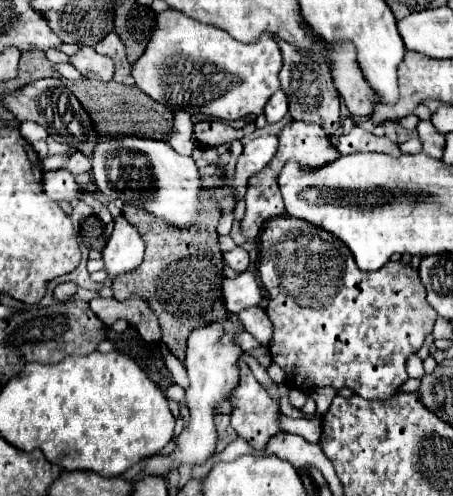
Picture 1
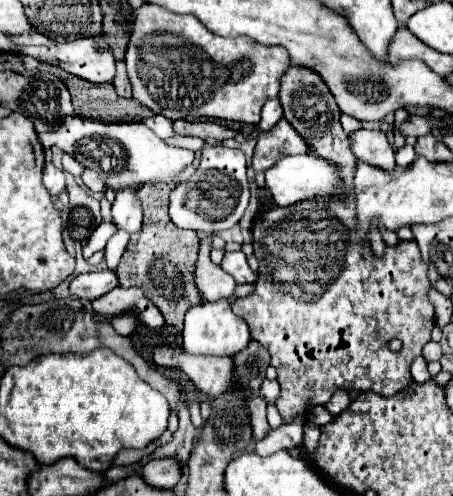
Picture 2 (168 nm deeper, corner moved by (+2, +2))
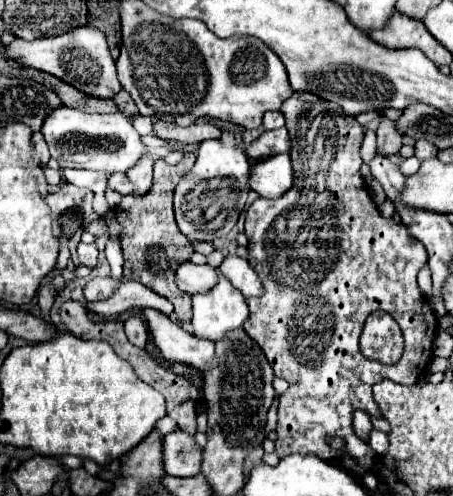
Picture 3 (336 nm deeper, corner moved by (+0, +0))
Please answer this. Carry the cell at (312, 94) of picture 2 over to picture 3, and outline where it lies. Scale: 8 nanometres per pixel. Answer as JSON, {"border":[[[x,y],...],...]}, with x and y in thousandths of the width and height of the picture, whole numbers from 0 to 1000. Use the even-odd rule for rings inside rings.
{"border":[[[647,185],[642,198],[634,198],[620,214],[620,226],[634,242],[634,262],[638,262],[638,278],[647,286],[647,298],[642,298],[642,327],[647,327],[647,343],[651,343],[651,375],[616,403],[594,403],[594,399],[567,399],[550,419],[545,419],[545,431],[541,431],[541,472],[550,480],[550,532],[558,536],[558,544],[572,552],[576,569],[581,569],[581,581],[585,581],[585,593],[572,597],[572,601],[545,601],[545,617],[550,617],[550,645],[541,649],[541,669],[581,702],[594,734],[603,738],[607,746],[607,758],[616,762],[629,762],[638,770],[638,782],[629,794],[620,794],[620,806],[616,806],[616,823],[611,823],[611,911],[620,923],[638,919],[638,915],[695,915],[704,919],[709,927],[735,927],[740,923],[740,907],[726,903],[726,883],[762,883],[762,895],[766,895],[766,911],[779,919],[779,923],[792,923],[797,931],[819,931],[819,923],[828,919],[828,911],[815,903],[810,891],[801,891],[784,871],[779,871],[779,859],[775,859],[775,835],[779,827],[806,827],[815,831],[819,839],[841,839],[837,835],[837,823],[828,819],[823,802],[819,802],[819,778],[845,762],[859,762],[868,770],[881,770],[890,778],[907,778],[916,774],[929,754],[943,746],[947,730],[951,730],[951,718],[956,718],[956,685],[960,685],[960,673],[965,673],[965,641],[960,633],[951,637],[951,617],[947,609],[938,605],[938,597],[929,593],[925,577],[921,577],[921,548],[943,532],[943,504],[934,504],[934,492],[929,488],[916,488],[916,480],[907,480],[907,472],[898,472],[898,460],[890,452],[876,452],[872,444],[863,440],[845,440],[837,431],[837,423],[828,419],[823,403],[819,403],[819,391],[810,383],[810,371],[797,355],[797,331],[801,331],[801,319],[797,319],[797,290],[801,290],[801,274],[806,274],[806,258],[775,234],[757,230],[757,222],[740,210],[740,206],[726,206],[726,202],[713,202],[687,185]],[[828,625],[845,625],[854,633],[863,633],[876,653],[885,657],[890,665],[890,681],[894,681],[894,706],[890,706],[890,718],[881,730],[854,738],[854,734],[841,734],[841,730],[828,730],[828,726],[815,726],[797,714],[792,706],[792,677],[797,677],[797,665],[801,665],[801,653],[810,645],[810,637]]]}

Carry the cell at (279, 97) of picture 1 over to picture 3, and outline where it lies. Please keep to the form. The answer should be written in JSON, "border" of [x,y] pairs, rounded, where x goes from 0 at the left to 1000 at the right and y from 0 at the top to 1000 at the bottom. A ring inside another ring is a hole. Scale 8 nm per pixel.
{"border":[[[616,222],[585,226],[585,234],[581,234],[581,258],[585,262],[607,262],[607,258],[620,258],[620,254],[629,254],[625,226],[616,226]]]}

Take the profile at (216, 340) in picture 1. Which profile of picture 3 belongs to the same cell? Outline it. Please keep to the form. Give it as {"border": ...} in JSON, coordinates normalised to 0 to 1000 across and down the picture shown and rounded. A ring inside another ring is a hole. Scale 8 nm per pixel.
{"border":[[[488,556],[475,585],[426,597],[426,677],[466,690],[492,685],[506,669],[536,661],[545,633],[550,625],[536,593]]]}

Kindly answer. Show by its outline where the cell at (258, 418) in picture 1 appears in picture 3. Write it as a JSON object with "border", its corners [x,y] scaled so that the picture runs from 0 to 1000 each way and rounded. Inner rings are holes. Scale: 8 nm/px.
{"border":[[[316,621],[311,633],[364,726],[417,734],[444,750],[453,750],[475,726],[475,698],[466,690],[448,690],[444,681],[422,677],[395,653],[386,653],[386,645],[333,621]]]}

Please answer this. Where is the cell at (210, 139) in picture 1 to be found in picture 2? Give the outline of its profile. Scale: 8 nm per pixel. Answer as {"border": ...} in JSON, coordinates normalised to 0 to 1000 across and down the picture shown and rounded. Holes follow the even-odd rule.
{"border":[[[386,242],[382,262],[400,274],[435,274],[435,278],[475,282],[475,286],[488,286],[497,278],[519,278],[528,270],[479,246],[413,246],[413,242]]]}

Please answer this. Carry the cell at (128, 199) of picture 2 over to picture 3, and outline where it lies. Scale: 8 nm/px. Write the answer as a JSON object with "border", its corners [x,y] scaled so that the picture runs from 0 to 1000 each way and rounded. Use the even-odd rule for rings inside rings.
{"border":[[[316,319],[316,327],[307,327],[307,335],[298,335],[298,343],[280,347],[280,359],[298,375],[298,391],[289,391],[294,399],[311,399],[333,383],[333,351],[338,351],[333,319]]]}

